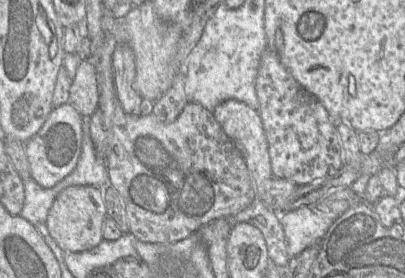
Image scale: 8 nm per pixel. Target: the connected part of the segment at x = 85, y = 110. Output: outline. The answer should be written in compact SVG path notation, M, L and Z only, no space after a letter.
M81 60L71 81L69 102L84 118L89 118L98 106L96 71L90 60Z

